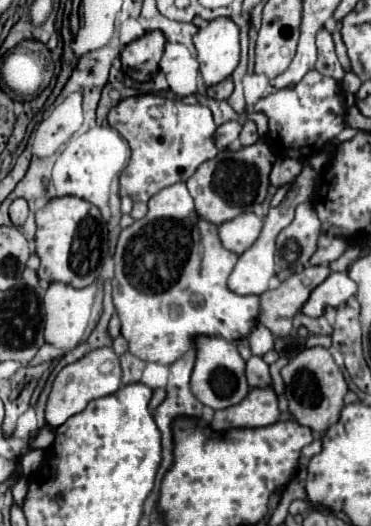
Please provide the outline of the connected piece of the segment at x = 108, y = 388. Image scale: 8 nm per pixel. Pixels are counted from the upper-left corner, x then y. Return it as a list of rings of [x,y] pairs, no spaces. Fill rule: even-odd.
[[[99,347],[99,349],[93,349],[89,351],[85,357],[81,357],[79,361],[71,363],[71,365],[65,365],[57,377],[55,377],[55,383],[53,383],[53,389],[49,393],[49,401],[47,401],[47,411],[45,411],[45,419],[47,419],[47,425],[57,429],[59,425],[63,425],[71,415],[75,413],[81,413],[85,409],[85,405],[97,397],[105,397],[105,395],[111,395],[119,389],[121,385],[121,367],[119,367],[119,357],[115,355],[115,351],[111,347]],[[105,361],[113,361],[113,371],[111,373],[101,373],[99,367],[105,363]]]

